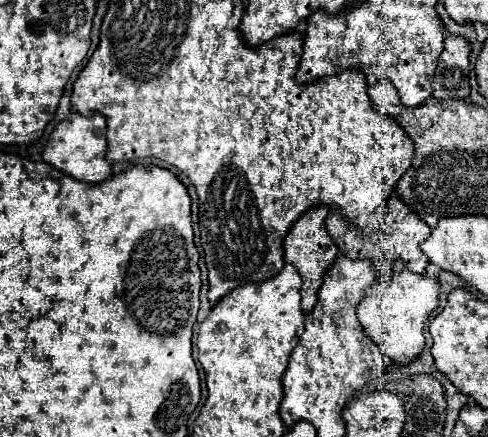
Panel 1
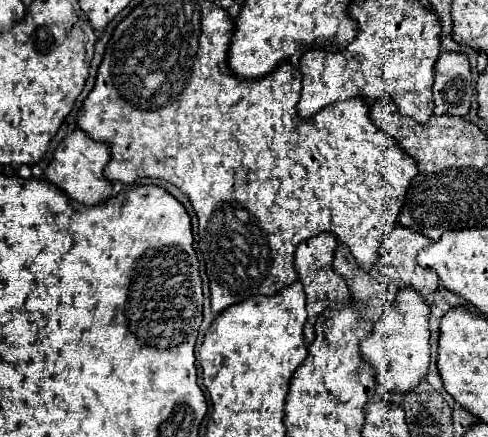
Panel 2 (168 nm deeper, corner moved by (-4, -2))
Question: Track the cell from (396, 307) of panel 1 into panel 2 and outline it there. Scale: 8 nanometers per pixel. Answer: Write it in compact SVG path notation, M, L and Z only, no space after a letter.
M405 288L397 294L391 308L373 324L369 338L361 342L361 356L377 368L377 384L391 394L413 392L425 380L429 368L429 306L415 290Z

